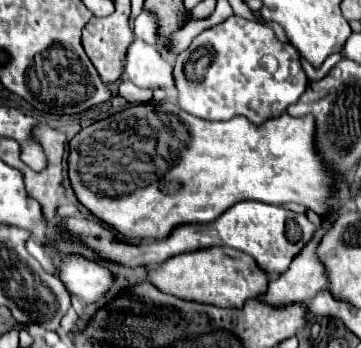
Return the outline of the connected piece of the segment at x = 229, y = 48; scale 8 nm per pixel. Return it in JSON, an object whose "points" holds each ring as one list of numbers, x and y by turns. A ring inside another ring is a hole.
{"points":[[230,16,222,24,204,30,188,50,178,54,174,84,178,104,198,118,218,122,246,116,250,122,260,124,264,118,280,116,290,104,298,102,308,78,298,50,280,42,268,24]]}

